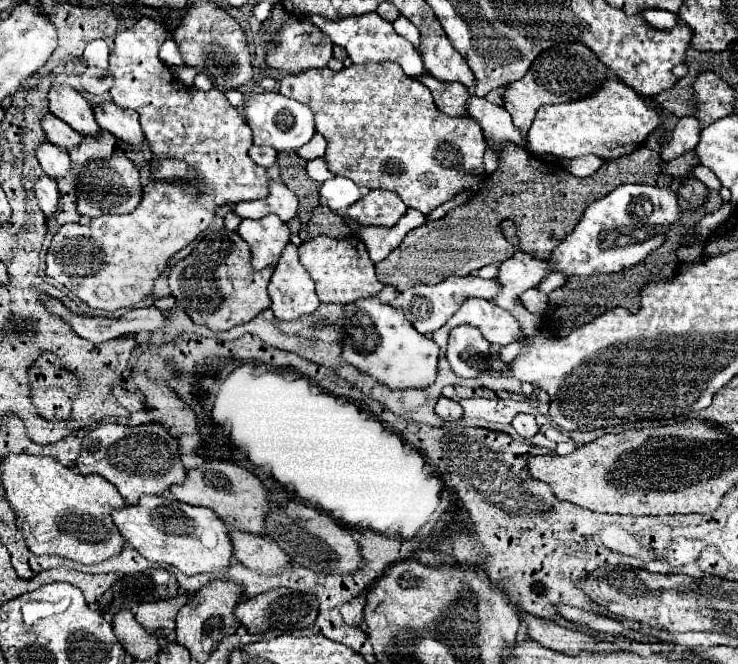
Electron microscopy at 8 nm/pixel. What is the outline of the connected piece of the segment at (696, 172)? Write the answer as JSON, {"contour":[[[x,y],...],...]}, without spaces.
{"contour":[[[697,164],[697,166],[691,170],[691,174],[693,174],[697,180],[701,180],[707,188],[711,188],[711,190],[719,190],[719,188],[721,188],[717,176],[715,176],[707,166],[703,166],[703,164]]]}

